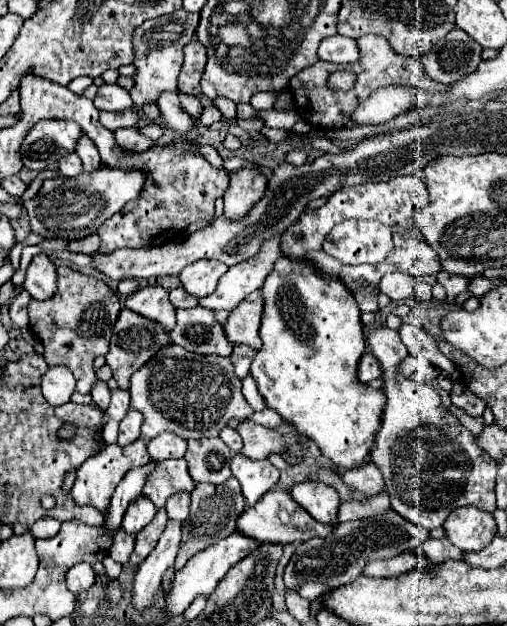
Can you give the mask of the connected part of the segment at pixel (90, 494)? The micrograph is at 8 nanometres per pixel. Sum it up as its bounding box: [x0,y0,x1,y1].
[71,437,151,511]

